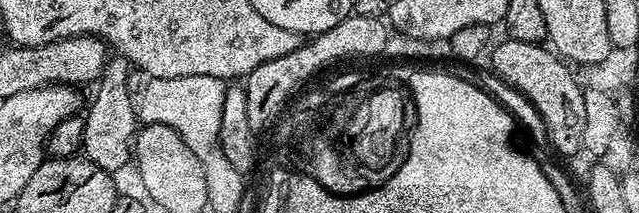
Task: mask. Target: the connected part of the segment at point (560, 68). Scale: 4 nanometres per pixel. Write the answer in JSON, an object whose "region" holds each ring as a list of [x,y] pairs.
{"region":[[[509,37],[503,40],[503,43],[495,42],[489,52],[489,70],[534,106],[546,126],[548,143],[562,155],[579,154],[584,141],[583,84],[578,84],[577,77],[569,71],[571,68],[549,46]]]}

